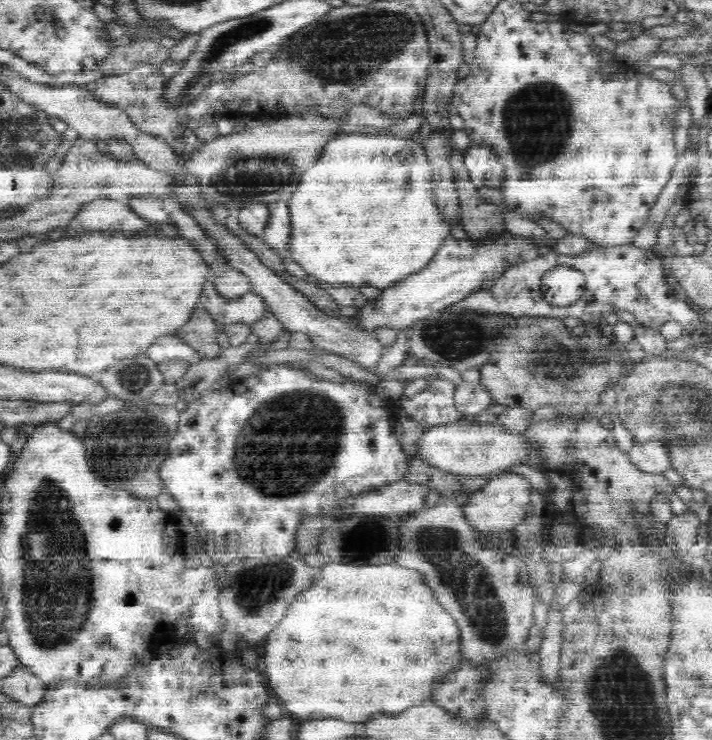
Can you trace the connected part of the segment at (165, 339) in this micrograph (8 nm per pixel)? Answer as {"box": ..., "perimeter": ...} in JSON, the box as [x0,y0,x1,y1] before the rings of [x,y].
{"box":[144,333,200,365],"perimeter":[[[175,333],[157,338],[144,354],[156,364],[160,364],[162,361],[172,361],[176,364],[188,361],[192,365],[200,361],[199,357],[190,349],[189,344]]]}

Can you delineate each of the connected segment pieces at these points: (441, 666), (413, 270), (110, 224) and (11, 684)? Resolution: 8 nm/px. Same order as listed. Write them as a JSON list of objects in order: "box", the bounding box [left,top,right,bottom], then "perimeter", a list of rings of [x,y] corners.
[{"box":[264,562,466,723],"perimeter":[[[397,562],[378,565],[362,564],[342,564],[328,563],[319,568],[319,575],[316,584],[302,592],[300,598],[294,600],[290,606],[290,612],[286,618],[270,632],[268,644],[266,644],[266,658],[264,658],[264,673],[269,682],[269,688],[272,690],[275,700],[283,705],[284,712],[296,716],[301,721],[310,719],[340,718],[345,722],[368,723],[374,720],[376,716],[390,716],[402,714],[410,706],[420,706],[434,700],[435,688],[446,677],[449,677],[464,667],[466,664],[465,656],[460,654],[462,642],[458,634],[458,626],[454,622],[454,616],[446,612],[434,592],[426,586],[425,574],[413,568],[406,568]]]},{"box":[290,132,451,290],"perimeter":[[[364,132],[341,134],[330,140],[327,144],[323,155],[318,162],[311,166],[302,175],[302,184],[298,186],[296,194],[290,200],[290,217],[292,218],[292,260],[299,265],[304,266],[308,275],[316,276],[321,282],[329,283],[332,286],[352,286],[374,287],[384,290],[388,287],[394,287],[406,280],[409,276],[420,272],[426,268],[442,244],[451,236],[451,222],[446,217],[445,212],[438,208],[434,191],[433,191],[433,174],[429,165],[428,157],[424,152],[421,144],[412,141],[410,138],[405,139],[395,134],[376,135]]]},{"box":[69,198,149,236],"perimeter":[[[94,198],[82,202],[77,216],[69,223],[69,234],[72,236],[81,231],[98,230],[149,230],[147,222],[128,209],[123,200]]]},{"box":[1,667,50,707],"perimeter":[[[16,667],[8,676],[2,678],[1,692],[28,707],[42,702],[50,686],[40,680],[28,667]]]}]

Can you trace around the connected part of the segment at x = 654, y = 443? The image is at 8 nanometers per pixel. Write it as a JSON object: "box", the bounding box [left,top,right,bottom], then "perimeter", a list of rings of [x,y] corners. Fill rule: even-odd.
{"box":[627,437,672,473],"perimeter":[[[661,437],[635,442],[627,453],[630,460],[644,472],[658,473],[672,467],[669,445]]]}

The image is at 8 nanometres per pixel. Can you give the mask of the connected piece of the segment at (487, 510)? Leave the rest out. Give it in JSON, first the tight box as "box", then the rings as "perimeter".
{"box":[462,471,534,547],"perimeter":[[[503,471],[489,476],[483,488],[473,492],[470,502],[462,508],[465,517],[482,534],[483,545],[489,547],[489,536],[487,535],[492,530],[515,528],[526,518],[527,505],[530,504],[530,498],[532,498],[532,489],[534,490],[522,474]]]}

